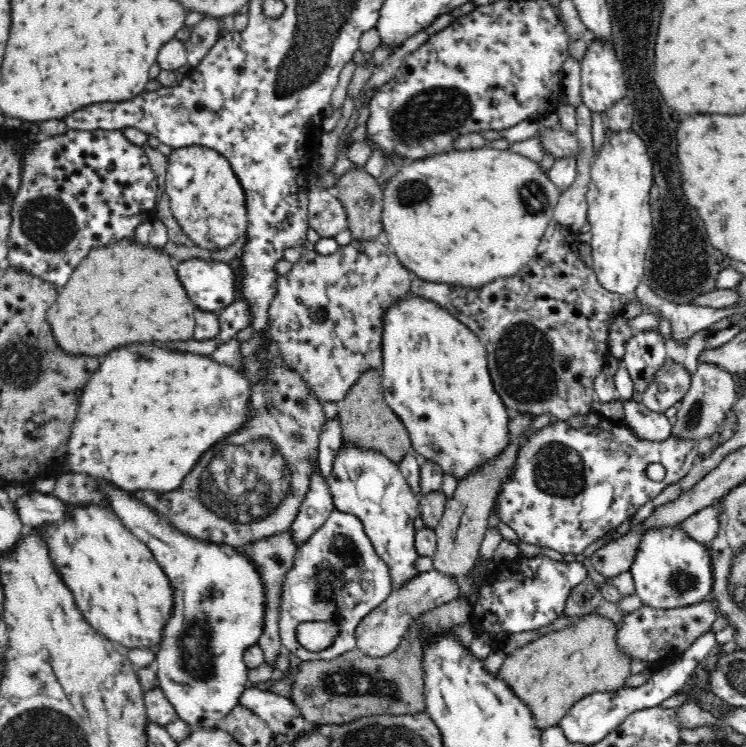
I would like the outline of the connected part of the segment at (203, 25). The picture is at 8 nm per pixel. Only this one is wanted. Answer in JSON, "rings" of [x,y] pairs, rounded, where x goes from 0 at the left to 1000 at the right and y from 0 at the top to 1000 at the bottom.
{"rings":[[[276,23],[259,36],[256,46],[247,48],[245,58],[251,67],[251,92],[265,88],[265,84],[283,62],[296,51],[296,25]]]}

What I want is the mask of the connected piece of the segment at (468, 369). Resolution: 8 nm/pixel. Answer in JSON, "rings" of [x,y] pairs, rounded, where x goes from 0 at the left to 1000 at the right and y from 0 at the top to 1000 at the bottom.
{"rings":[[[547,391],[544,396],[539,396],[539,399],[534,399],[534,402],[528,402],[528,407],[523,407],[515,415],[515,420],[512,420],[512,478],[513,490],[508,497],[516,539],[536,560],[536,564],[542,566],[542,572],[548,578],[554,601],[563,612],[586,618],[594,627],[597,635],[602,632],[613,637],[614,643],[619,643],[627,632],[638,629],[643,621],[649,621],[649,618],[660,616],[665,608],[670,608],[673,600],[681,594],[680,572],[685,561],[678,554],[678,542],[673,538],[668,525],[664,522],[664,517],[658,511],[655,495],[653,494],[651,467],[647,461],[643,461],[643,454],[635,450],[635,444],[630,439],[625,439],[617,428],[611,428],[611,424],[606,423],[605,418],[592,412],[588,407],[579,404],[579,402],[574,402],[567,396],[558,396],[551,391]]]}

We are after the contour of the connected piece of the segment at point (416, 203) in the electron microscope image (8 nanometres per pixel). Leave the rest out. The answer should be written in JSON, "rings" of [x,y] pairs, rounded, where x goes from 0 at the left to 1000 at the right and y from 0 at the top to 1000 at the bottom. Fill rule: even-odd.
{"rings":[[[655,197],[552,214],[517,241],[512,253],[515,321],[536,351],[566,375],[611,378],[630,386],[643,386],[665,372],[689,369],[718,343],[755,258],[718,216],[681,199]]]}

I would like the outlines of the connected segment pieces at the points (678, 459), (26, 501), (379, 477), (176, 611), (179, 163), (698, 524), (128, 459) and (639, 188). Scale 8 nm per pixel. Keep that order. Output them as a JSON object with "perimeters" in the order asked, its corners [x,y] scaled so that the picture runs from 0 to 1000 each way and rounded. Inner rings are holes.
{"perimeters":[[[[792,545],[786,556],[786,568],[777,576],[764,573],[759,564],[741,561],[733,570],[701,588],[661,680],[669,699],[686,707],[697,727],[736,734],[755,744],[775,743],[794,726],[815,714],[820,715],[897,649],[914,643],[933,610],[940,610],[937,598],[938,592],[932,586],[913,586],[901,581],[890,589],[863,589],[850,582],[842,569],[812,561]],[[875,618],[885,618],[893,627],[893,637],[885,645],[873,643],[866,633],[866,627]]],[[[42,659],[27,664],[20,672],[21,687],[29,701],[48,705],[51,701],[78,699],[88,688],[88,673],[76,669],[72,664]]],[[[458,586],[458,597],[453,600],[453,608],[445,621],[445,632],[438,640],[438,648],[445,664],[445,673],[450,684],[472,687],[488,703],[488,714],[493,716],[501,738],[523,762],[525,775],[525,794],[538,788],[548,776],[558,774],[563,767],[556,760],[558,748],[562,744],[556,732],[556,696],[562,692],[560,663],[555,661],[539,636],[532,620],[500,600],[488,600],[466,594]]],[[[137,640],[134,644],[130,648],[133,659],[138,661],[139,675],[204,738],[214,760],[228,774],[233,790],[233,814],[228,819],[225,835],[220,838],[220,854],[212,862],[214,867],[206,867],[212,920],[232,942],[237,957],[257,975],[291,973],[292,967],[320,941],[326,924],[332,920],[334,894],[326,885],[328,870],[343,863],[349,850],[354,849],[355,782],[351,770],[324,736],[236,712],[236,707],[231,707],[231,701],[225,701],[220,691],[212,691],[209,685],[204,685],[204,680],[198,680],[180,664],[172,664],[166,656],[142,651]]],[[[260,193],[233,199],[224,210],[221,257],[227,262],[229,284],[247,313],[264,329],[284,336],[303,332],[324,313],[331,313],[328,257],[302,209]]],[[[962,669],[958,675],[948,677],[916,696],[913,704],[918,714],[930,723],[950,731],[964,711],[964,688],[969,684],[966,675],[968,669]]],[[[180,461],[174,466],[158,466],[155,471],[145,471],[139,477],[137,487],[126,498],[123,509],[118,509],[117,517],[107,525],[105,533],[105,549],[99,569],[91,586],[88,609],[86,610],[86,622],[78,629],[78,635],[94,633],[118,633],[122,639],[142,640],[153,645],[155,651],[166,656],[209,656],[209,659],[228,659],[236,656],[244,645],[244,640],[257,629],[257,624],[265,618],[271,605],[276,600],[287,597],[292,589],[303,586],[314,576],[320,576],[334,560],[332,535],[336,533],[336,515],[332,509],[322,503],[312,491],[292,487],[282,477],[263,475],[257,471],[233,471],[223,463],[212,461]]],[[[846,171],[819,174],[818,181],[810,183],[807,198],[799,203],[792,214],[786,270],[787,297],[791,299],[794,312],[795,363],[799,364],[806,383],[836,398],[847,395],[853,383],[859,379],[861,369],[863,369],[865,341],[874,316],[870,260],[871,252],[878,245],[875,230],[874,216],[869,209],[869,197],[866,197],[863,187]]]]}

